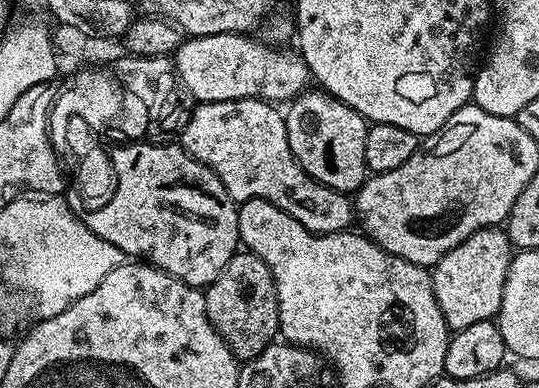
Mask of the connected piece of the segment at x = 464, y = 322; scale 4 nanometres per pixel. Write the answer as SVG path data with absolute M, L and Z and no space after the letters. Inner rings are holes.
M501 226L485 227L460 241L432 268L436 301L451 332L468 329L476 321L491 321L497 316L504 297L504 281L512 258L512 244Z

